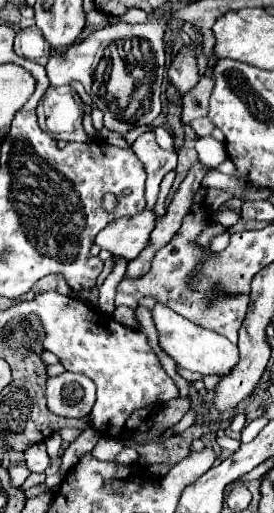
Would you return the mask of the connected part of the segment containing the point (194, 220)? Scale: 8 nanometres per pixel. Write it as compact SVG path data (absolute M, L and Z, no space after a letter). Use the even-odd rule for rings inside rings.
M194 205L192 211L184 217L180 231L174 235L174 239L162 247L154 261L152 261L152 269L148 275L140 277L140 279L124 279L118 287L118 295L114 305L126 305L130 309L138 307L138 299L142 297L156 297L162 305L170 307L172 311L180 313L182 317L194 321L196 325L204 325L206 329L218 331L220 335L224 335L226 339L230 339L232 343L238 341L238 329L246 317L248 311L248 295L240 295L240 299L226 299L224 295L214 295L214 287L210 287L210 283L200 283L198 289L192 289L192 271L202 263L202 249L196 243L198 233L204 229L204 225L212 219L212 215L200 205Z

